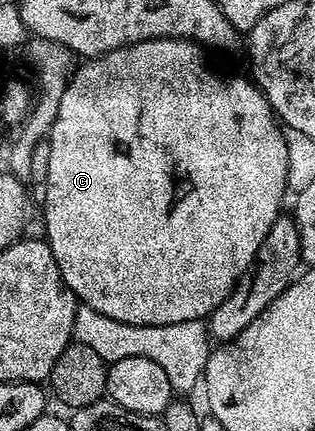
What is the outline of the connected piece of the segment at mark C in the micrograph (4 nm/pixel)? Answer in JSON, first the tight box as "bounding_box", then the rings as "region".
{"bounding_box":[44,39,288,325],"region":[[[145,39],[139,43],[130,43],[127,47],[121,47],[115,51],[109,51],[103,55],[98,55],[94,59],[85,60],[81,65],[75,66],[74,73],[70,79],[65,80],[66,88],[64,95],[60,99],[60,109],[56,115],[55,124],[48,136],[50,152],[48,153],[48,177],[44,184],[46,190],[46,232],[44,238],[46,244],[52,249],[52,257],[56,257],[56,265],[68,285],[68,289],[74,294],[79,304],[86,304],[96,309],[97,313],[102,313],[105,317],[110,317],[113,321],[126,322],[128,325],[174,325],[177,322],[205,320],[211,313],[219,307],[228,297],[228,293],[238,284],[239,279],[249,272],[254,265],[254,258],[264,241],[268,237],[268,229],[283,214],[282,198],[288,195],[288,145],[285,144],[285,133],[280,126],[280,120],[270,107],[270,102],[264,97],[264,93],[257,83],[246,79],[242,75],[221,75],[216,68],[210,64],[207,48],[201,43],[196,43],[192,39]]]}

